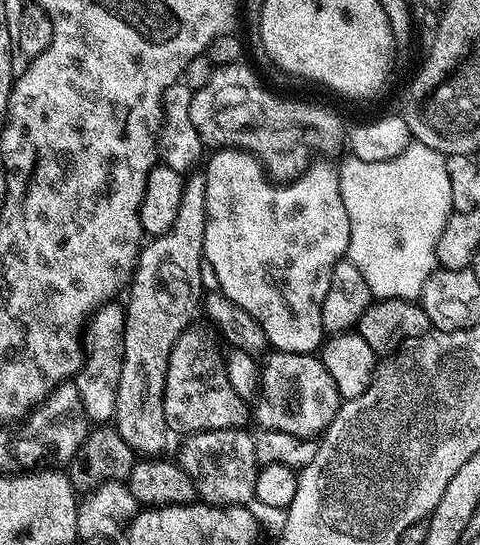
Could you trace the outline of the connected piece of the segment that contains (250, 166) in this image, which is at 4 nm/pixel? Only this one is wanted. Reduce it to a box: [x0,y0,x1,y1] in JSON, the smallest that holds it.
[203,149,350,354]

